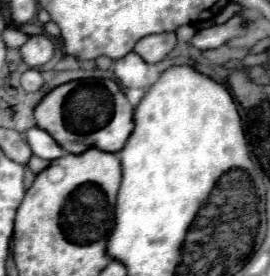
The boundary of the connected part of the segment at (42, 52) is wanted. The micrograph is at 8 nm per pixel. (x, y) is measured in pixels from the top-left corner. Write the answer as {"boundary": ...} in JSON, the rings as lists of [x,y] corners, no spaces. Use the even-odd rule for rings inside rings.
{"boundary":[[[33,35],[33,37],[29,37],[29,41],[19,51],[21,51],[23,61],[29,67],[41,67],[53,57],[55,43],[47,35]]]}

